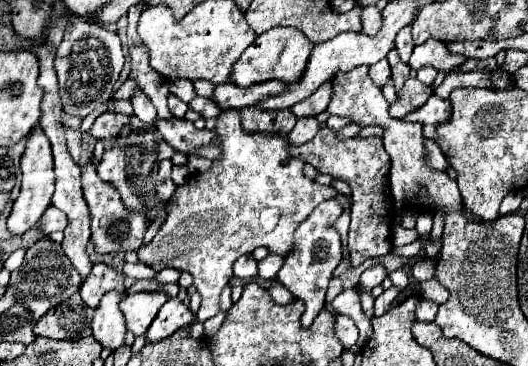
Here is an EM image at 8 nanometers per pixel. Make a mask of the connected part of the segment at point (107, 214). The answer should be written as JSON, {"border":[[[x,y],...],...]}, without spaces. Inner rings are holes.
{"border":[[[90,159],[86,165],[80,167],[82,169],[82,187],[84,187],[84,199],[90,207],[90,215],[92,215],[92,243],[96,247],[98,253],[126,253],[126,251],[138,251],[142,245],[142,237],[148,229],[148,213],[134,213],[128,211],[122,205],[122,199],[118,195],[118,191],[110,185],[104,183],[98,173],[96,173],[96,165]]]}

